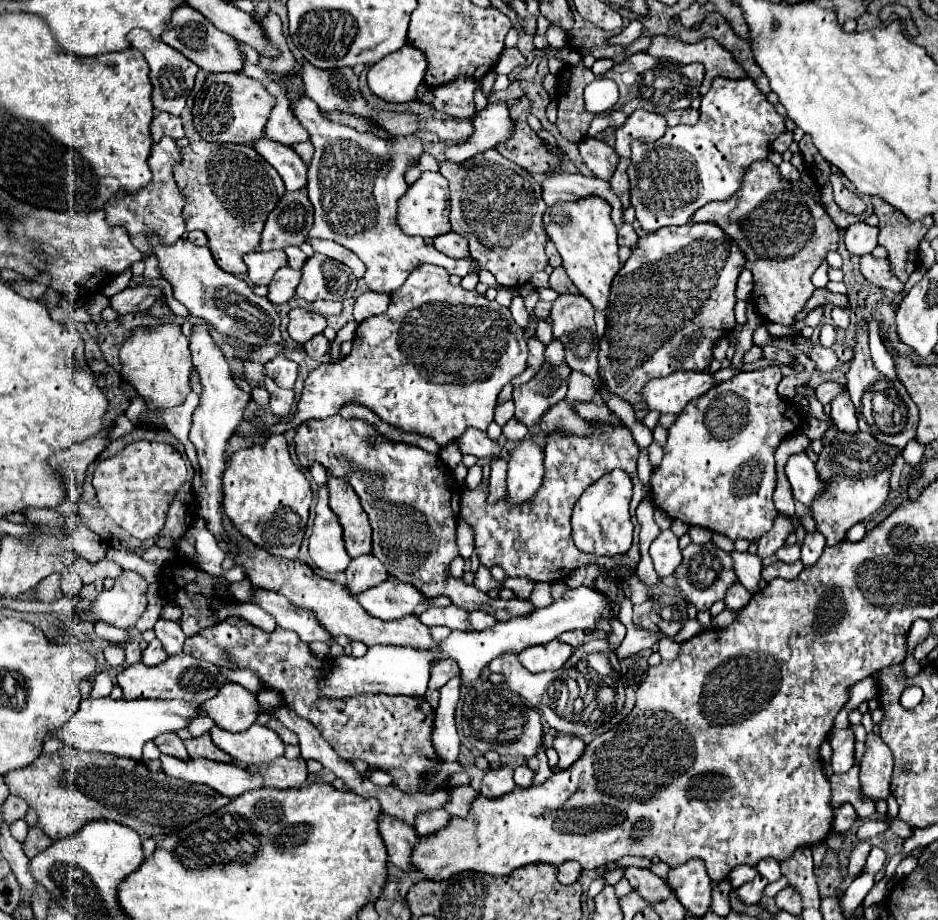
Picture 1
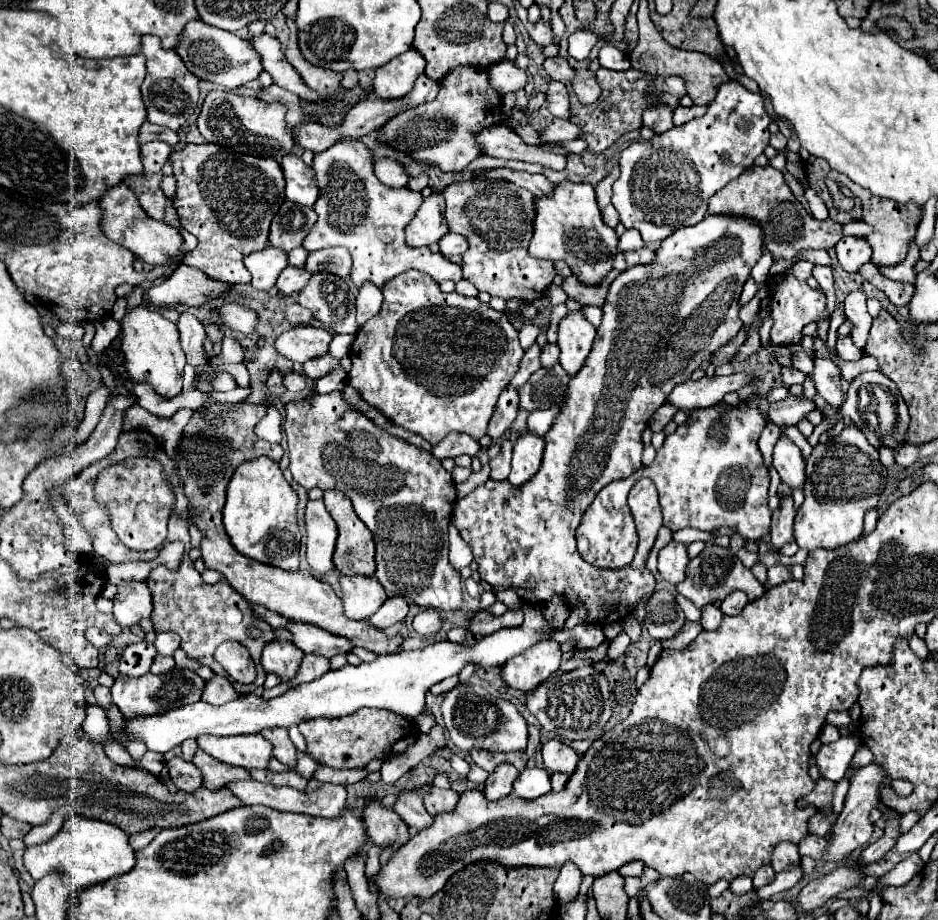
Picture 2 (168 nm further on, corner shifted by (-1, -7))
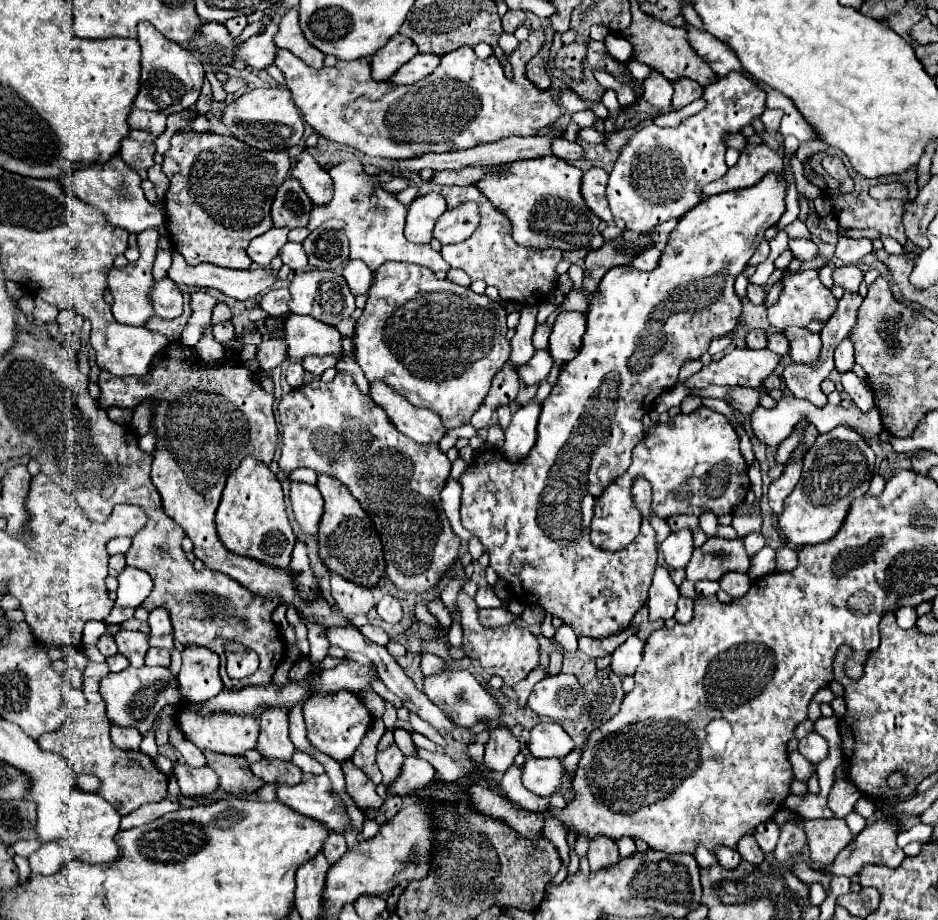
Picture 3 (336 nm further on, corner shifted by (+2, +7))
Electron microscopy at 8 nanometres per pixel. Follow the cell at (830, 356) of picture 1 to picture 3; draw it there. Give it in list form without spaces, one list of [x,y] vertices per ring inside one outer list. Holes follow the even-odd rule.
[[[768,334],[768,348],[770,348],[772,352],[776,352],[782,360],[786,360],[788,354],[790,354],[790,344],[788,344],[788,340],[786,340],[784,334],[782,334],[782,336],[778,336],[778,334]]]

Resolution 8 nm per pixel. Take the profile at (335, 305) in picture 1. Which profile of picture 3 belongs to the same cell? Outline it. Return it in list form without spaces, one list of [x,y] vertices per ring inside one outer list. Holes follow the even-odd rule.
[[[278,288],[278,290],[270,290],[264,294],[264,298],[260,300],[260,308],[268,314],[268,316],[286,316],[290,312],[288,308],[290,302],[290,290],[288,288]]]

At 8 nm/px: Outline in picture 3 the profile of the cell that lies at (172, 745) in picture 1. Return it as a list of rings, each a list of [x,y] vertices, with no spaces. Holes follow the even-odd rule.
[[[188,764],[174,766],[174,776],[184,796],[206,796],[218,790],[218,776],[208,766],[194,768]]]

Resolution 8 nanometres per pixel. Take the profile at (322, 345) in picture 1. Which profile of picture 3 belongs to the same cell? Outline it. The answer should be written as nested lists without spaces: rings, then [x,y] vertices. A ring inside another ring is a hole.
[[[306,356],[302,360],[302,366],[304,366],[304,370],[308,370],[316,376],[322,376],[322,372],[326,368],[336,366],[336,356]]]

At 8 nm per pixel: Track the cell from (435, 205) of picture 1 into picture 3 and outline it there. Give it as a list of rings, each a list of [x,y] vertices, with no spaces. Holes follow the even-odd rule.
[[[438,192],[418,196],[408,206],[406,216],[406,238],[416,244],[426,244],[432,240],[432,230],[436,220],[446,212],[446,200]]]

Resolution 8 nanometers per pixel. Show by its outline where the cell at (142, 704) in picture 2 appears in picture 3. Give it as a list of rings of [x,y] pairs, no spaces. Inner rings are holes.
[[[128,666],[122,672],[108,674],[100,684],[102,698],[106,702],[108,718],[112,724],[118,726],[134,726],[142,734],[146,734],[146,728],[154,722],[158,712],[166,704],[180,704],[180,688],[178,688],[178,676],[172,674],[170,668],[162,666],[140,666],[138,670],[134,666]]]

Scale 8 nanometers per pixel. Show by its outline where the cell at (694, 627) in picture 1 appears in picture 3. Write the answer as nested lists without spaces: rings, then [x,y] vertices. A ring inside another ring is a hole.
[[[680,596],[680,600],[678,600],[678,610],[676,610],[676,614],[674,614],[674,620],[676,620],[678,624],[686,624],[686,622],[690,622],[692,612],[694,612],[694,602],[692,602],[690,598]]]

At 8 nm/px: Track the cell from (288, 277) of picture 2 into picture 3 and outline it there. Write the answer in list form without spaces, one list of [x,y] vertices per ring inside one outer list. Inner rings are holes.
[[[288,242],[286,246],[280,248],[280,258],[282,262],[292,268],[294,272],[302,272],[308,268],[308,256],[302,248],[302,244],[296,244],[296,242]]]

